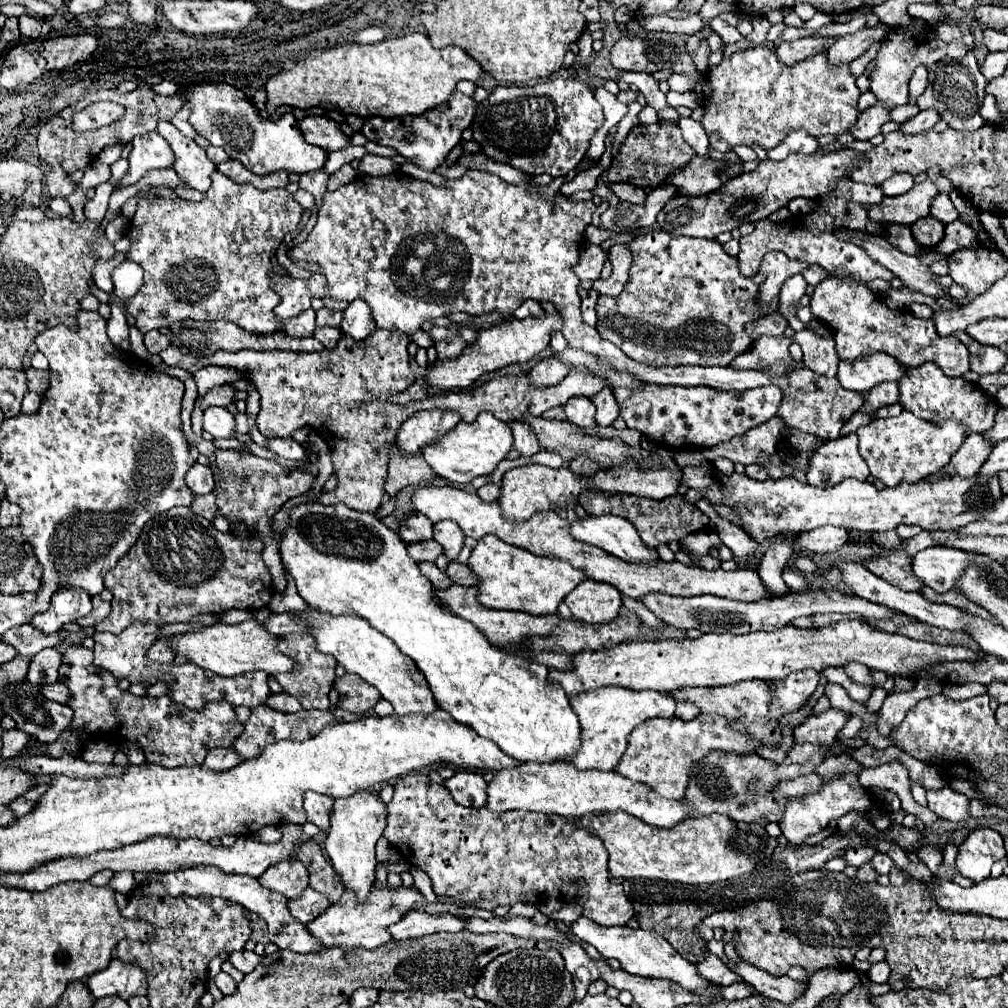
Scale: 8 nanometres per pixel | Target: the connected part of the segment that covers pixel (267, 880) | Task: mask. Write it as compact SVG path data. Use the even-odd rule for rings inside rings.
M295 857L271 865L259 877L259 881L261 881L263 887L281 893L287 899L297 899L309 885L309 877L307 877L305 865L299 859L295 859Z

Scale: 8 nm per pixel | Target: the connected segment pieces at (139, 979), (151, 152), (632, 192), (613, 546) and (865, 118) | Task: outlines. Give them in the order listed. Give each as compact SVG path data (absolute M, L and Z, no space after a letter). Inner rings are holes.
M111 959L107 969L97 971L89 977L87 985L97 999L107 995L119 995L121 999L147 995L145 971L139 965L127 965L121 959Z
M157 131L137 135L131 141L131 145L133 145L133 151L129 153L129 157L131 157L129 171L123 175L123 179L117 183L117 187L139 181L149 169L161 169L161 167L173 165L173 151L171 151L169 143Z
M615 183L615 185L611 185L611 191L621 201L627 201L627 203L645 203L645 197L647 197L641 187L633 187L629 183Z
M617 515L585 517L571 523L571 533L577 541L597 545L613 557L629 563L657 563L657 549L647 547L635 527Z
M877 101L873 107L861 111L857 123L853 125L851 129L851 135L855 139L863 139L863 141L869 141L873 139L877 133L881 133L881 127L883 123L889 121L889 111L883 107L881 101Z

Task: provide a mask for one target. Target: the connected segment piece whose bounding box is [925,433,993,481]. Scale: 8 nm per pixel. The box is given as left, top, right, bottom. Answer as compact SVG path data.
M971 433L965 443L959 447L959 451L951 457L949 465L945 465L941 471L925 477L925 481L937 481L943 477L953 477L959 473L959 477L971 479L973 475L977 475L981 463L985 463L989 451L993 449L993 445L989 445L979 433Z

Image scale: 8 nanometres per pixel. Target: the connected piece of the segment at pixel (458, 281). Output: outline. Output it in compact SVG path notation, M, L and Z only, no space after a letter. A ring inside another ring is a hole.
M471 169L463 177L459 177L459 179L445 181L441 187L433 187L433 183L413 179L413 177L409 177L409 175L401 173L401 171L395 171L395 173L385 175L385 177L359 175L351 183L339 187L337 191L327 191L323 195L323 203L319 207L319 215L317 215L317 223L315 223L313 231L307 235L307 239L301 245L291 249L289 259L291 261L301 261L311 271L323 273L327 277L329 297L345 299L345 301L353 301L353 299L367 301L371 311L373 311L373 319L375 319L377 327L381 327L381 329L397 327L399 331L411 335L411 333L421 329L421 323L425 323L429 319L435 319L435 317L447 317L449 313L455 313L455 311L463 311L463 313L469 313L469 315L481 315L481 313L491 313L491 311L497 311L501 315L511 315L527 299L551 301L557 307L557 311L561 313L561 317L563 317L563 329L561 329L561 333L569 341L569 345L573 345L573 347L585 347L585 351L593 351L593 355L601 355L603 359L609 359L609 363L621 367L621 371L637 371L637 375L641 375L641 379L649 379L651 383L657 383L657 385L683 385L683 387L713 387L713 389L719 389L719 391L745 391L745 389L753 389L753 387L761 387L761 385L775 385L775 387L781 389L781 393L789 387L789 373L769 375L769 373L763 373L763 371L733 371L731 367L689 367L689 365L687 367L655 367L655 369L651 369L651 367L645 367L641 363L631 363L631 359L619 347L615 347L611 341L605 341L597 333L595 327L589 327L581 319L581 309L579 309L579 301L581 299L577 295L579 279L577 279L577 275L573 275L571 267L579 261L579 249L585 243L583 233L585 233L585 227L591 223L591 215L595 211L595 203L593 201L573 201L573 207L571 205L563 207L563 203L571 203L571 201L567 197L547 201L545 195L541 195L537 191L531 191L529 185L511 185L511 183L505 183L503 179L499 179L493 173L471 171Z

